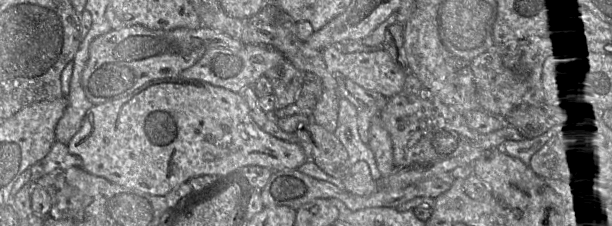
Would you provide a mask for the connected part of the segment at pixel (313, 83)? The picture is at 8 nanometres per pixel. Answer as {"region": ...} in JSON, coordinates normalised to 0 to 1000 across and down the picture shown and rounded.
{"region":[[[498,323],[492,412],[484,451],[466,478],[449,482],[443,509],[451,535],[477,509],[497,509],[508,522],[529,403],[531,389],[523,341],[513,323]]]}

